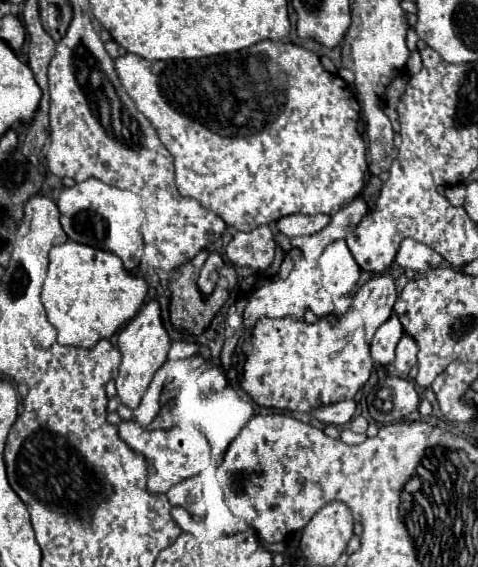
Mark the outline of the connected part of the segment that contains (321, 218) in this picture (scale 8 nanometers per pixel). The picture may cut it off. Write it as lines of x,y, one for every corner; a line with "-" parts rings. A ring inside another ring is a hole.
295,213
295,215
287,215
287,217
281,217
277,221
277,229
287,235
287,237
299,237
299,235
313,235
317,231
321,231
327,223
331,221
329,215
301,215
301,213

